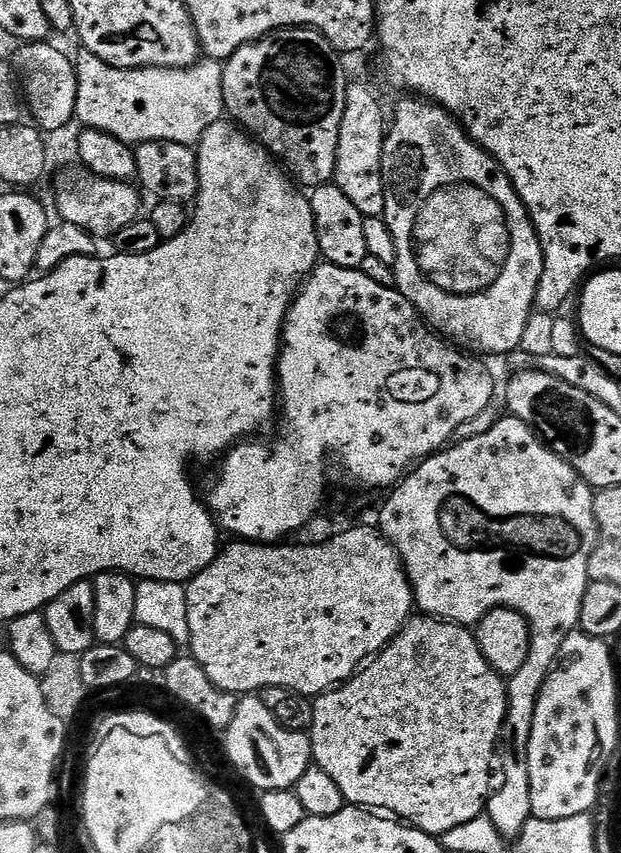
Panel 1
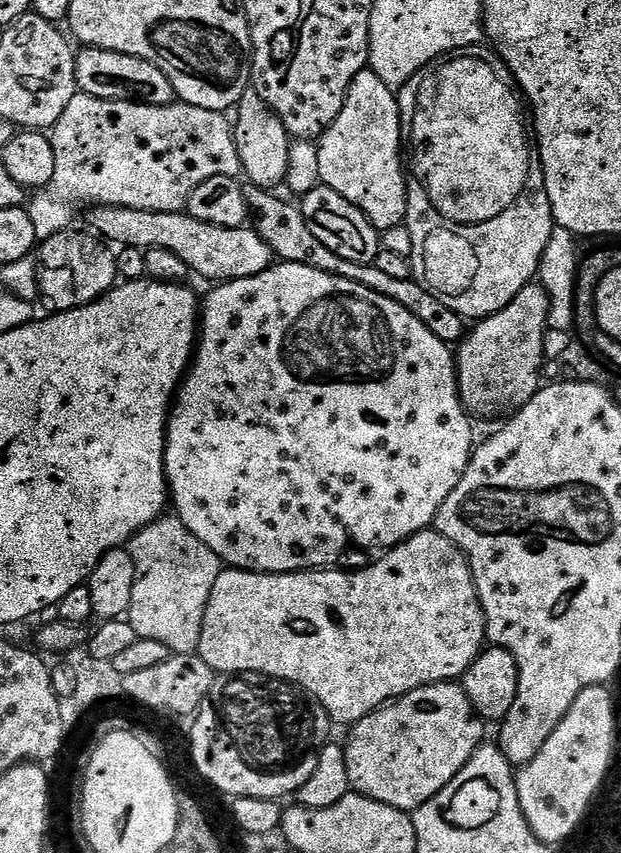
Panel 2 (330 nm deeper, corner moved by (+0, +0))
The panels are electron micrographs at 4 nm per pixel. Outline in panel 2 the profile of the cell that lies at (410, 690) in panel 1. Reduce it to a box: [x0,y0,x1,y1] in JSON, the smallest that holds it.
[344,683,485,814]

